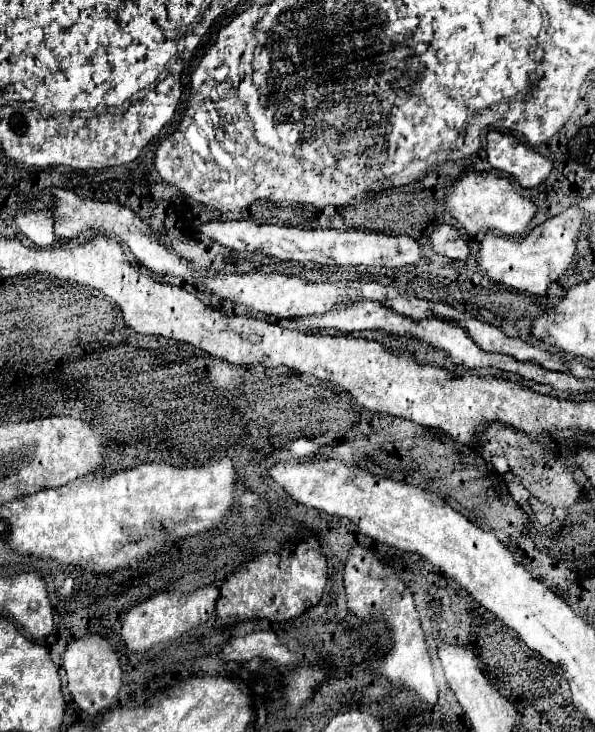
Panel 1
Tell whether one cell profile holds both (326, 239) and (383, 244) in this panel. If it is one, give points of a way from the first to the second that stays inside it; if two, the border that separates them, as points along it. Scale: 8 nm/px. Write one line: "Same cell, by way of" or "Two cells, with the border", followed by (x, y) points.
Same cell, by way of (354, 238)

